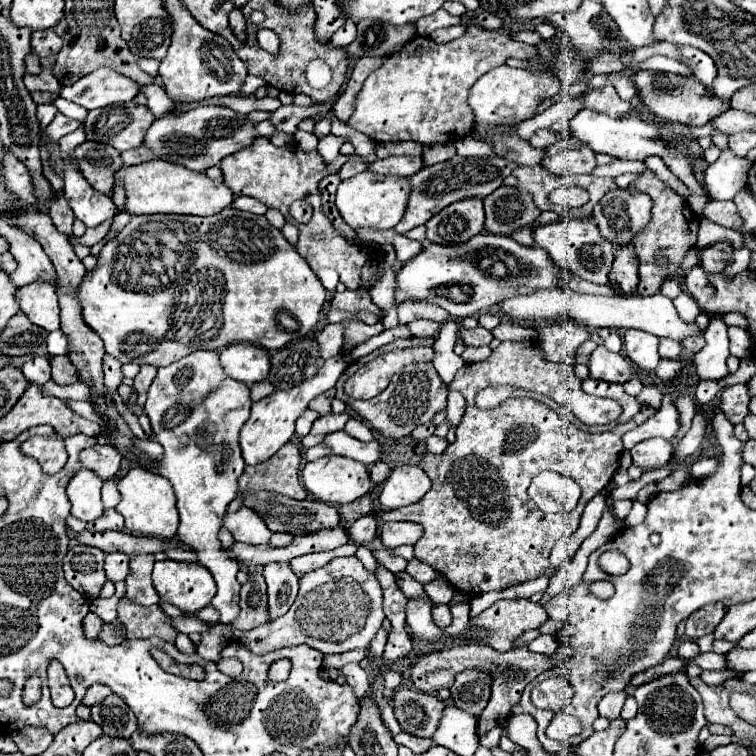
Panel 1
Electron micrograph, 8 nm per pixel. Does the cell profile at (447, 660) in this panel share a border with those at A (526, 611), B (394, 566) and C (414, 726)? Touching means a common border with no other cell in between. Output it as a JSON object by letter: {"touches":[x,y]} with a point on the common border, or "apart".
{"A":{"touches":[495,649]},"B":"apart","C":{"touches":[422,691]}}

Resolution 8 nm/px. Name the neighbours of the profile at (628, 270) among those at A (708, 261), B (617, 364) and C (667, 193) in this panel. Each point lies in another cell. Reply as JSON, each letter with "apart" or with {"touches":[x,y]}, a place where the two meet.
{"A":"apart","B":"apart","C":{"touches":[637,268]}}

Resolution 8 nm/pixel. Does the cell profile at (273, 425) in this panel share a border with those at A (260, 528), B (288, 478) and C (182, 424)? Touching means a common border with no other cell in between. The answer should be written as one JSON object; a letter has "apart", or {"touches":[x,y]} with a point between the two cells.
{"A":"apart","B":{"touches":[271,456]},"C":{"touches":[239,435]}}

